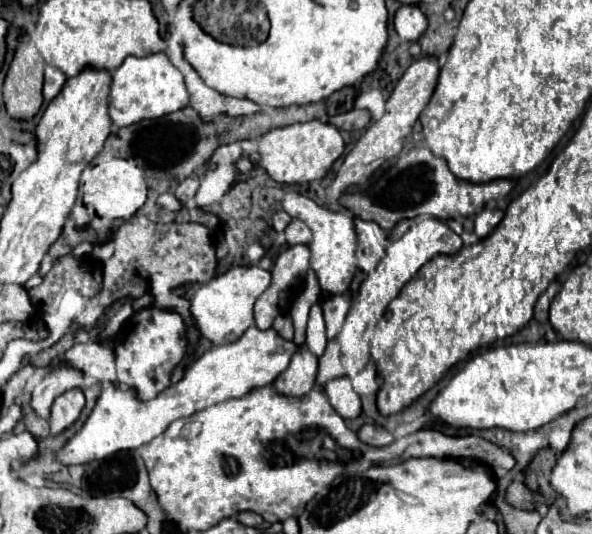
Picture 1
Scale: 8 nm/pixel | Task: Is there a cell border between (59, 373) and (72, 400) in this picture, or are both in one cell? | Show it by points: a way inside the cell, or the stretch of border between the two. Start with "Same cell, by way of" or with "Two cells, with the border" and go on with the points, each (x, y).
Two cells, with the border (48, 420), (52, 402), (60, 394), (64, 394), (64, 392), (74, 388), (82, 388)

